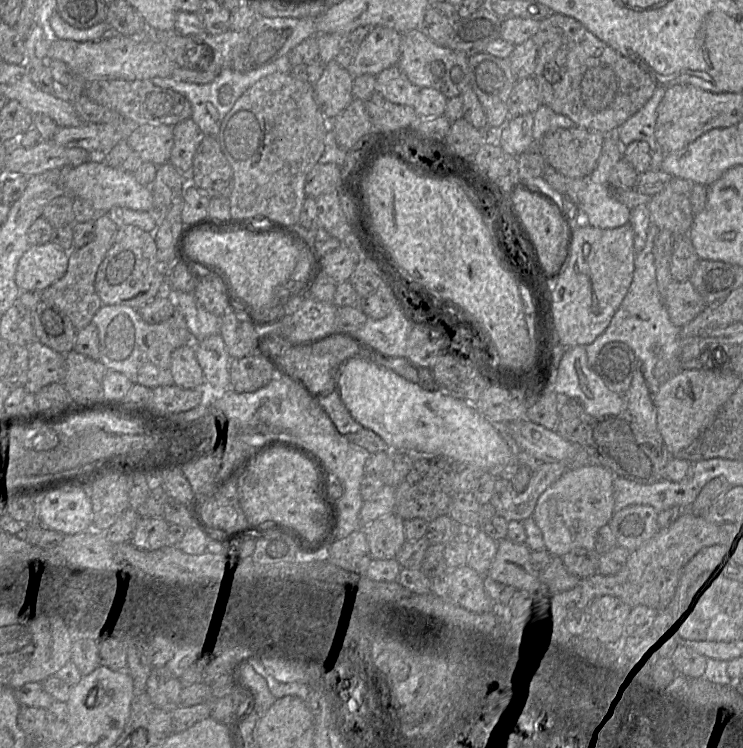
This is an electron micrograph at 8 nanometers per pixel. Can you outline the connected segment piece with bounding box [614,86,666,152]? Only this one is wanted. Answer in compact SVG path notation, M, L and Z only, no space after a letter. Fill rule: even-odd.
M657 86L646 104L616 128L614 136L622 147L633 141L645 141L652 152L659 151L660 146L655 137L655 123L657 109L665 90L666 87Z

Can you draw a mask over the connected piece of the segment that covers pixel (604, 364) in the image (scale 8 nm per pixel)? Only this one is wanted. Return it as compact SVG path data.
M611 342L602 348L592 369L611 391L625 400L637 361L628 345Z

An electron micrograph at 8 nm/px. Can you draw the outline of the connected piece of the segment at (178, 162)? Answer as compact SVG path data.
M192 118L185 119L173 127L174 145L169 162L183 175L189 183L189 173L194 155L203 135Z

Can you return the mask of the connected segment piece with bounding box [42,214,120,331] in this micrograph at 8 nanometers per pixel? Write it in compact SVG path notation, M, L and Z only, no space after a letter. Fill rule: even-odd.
M98 214L95 225L95 237L87 245L71 249L66 273L50 287L42 291L42 301L54 303L70 318L79 331L92 323L94 315L103 306L95 290L95 279L99 266L111 248L120 224L108 214Z

